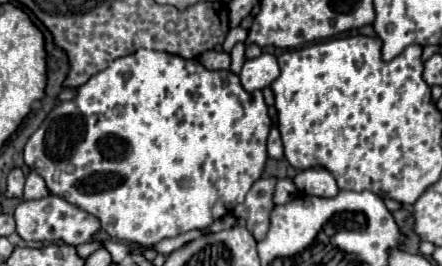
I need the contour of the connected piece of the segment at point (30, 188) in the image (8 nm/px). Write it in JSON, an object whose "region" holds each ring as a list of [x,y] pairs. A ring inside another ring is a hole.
{"region":[[[29,172],[27,182],[25,182],[25,190],[23,190],[23,198],[25,200],[39,200],[39,198],[47,198],[51,192],[47,190],[43,178],[35,172]]]}

